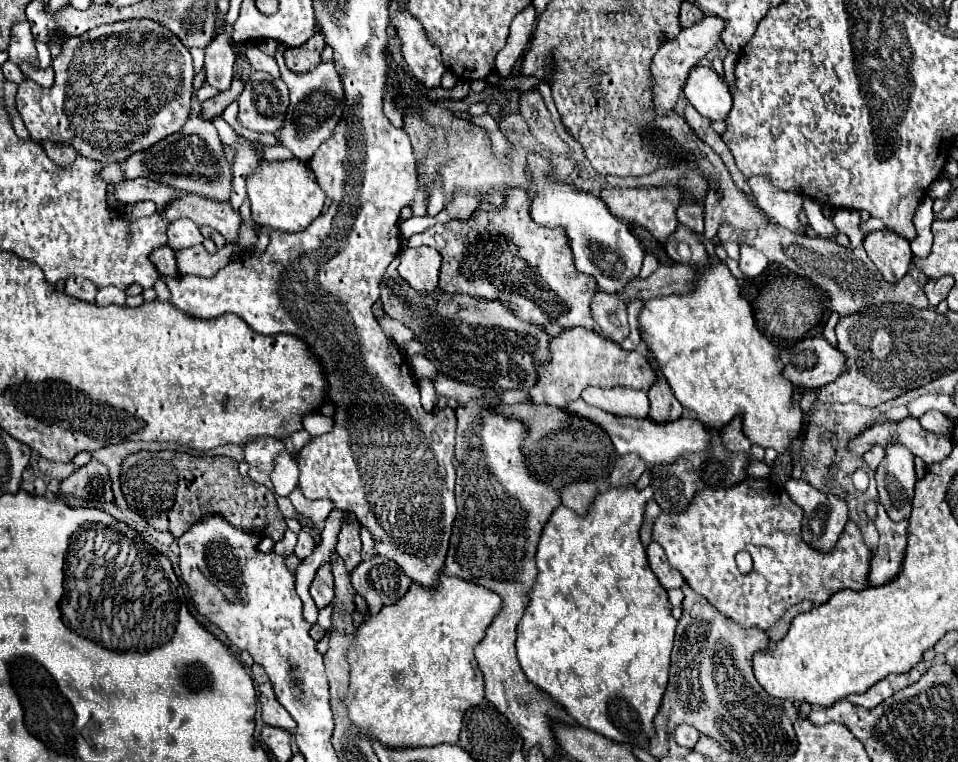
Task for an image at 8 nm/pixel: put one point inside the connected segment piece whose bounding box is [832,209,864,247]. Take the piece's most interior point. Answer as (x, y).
(847, 221)

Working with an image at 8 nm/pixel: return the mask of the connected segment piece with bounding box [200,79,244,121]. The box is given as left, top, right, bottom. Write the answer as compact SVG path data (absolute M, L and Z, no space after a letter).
M234 79L232 87L230 87L228 91L218 93L216 97L204 101L204 105L202 105L202 109L200 109L200 117L202 117L204 121L214 121L214 117L220 117L222 111L224 111L232 101L238 99L238 95L240 95L242 89L244 89L244 83L240 83L240 81Z

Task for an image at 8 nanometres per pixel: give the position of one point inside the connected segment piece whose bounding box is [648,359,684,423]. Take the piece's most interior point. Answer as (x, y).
(663, 406)

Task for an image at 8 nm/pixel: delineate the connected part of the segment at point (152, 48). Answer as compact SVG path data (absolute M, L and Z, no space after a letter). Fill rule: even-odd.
M120 21L116 25L90 29L78 37L66 37L52 67L56 71L56 81L50 89L24 79L16 93L18 113L22 115L30 139L40 145L42 141L68 143L82 157L110 165L122 163L130 155L150 149L188 121L194 79L192 57L180 39L176 39L174 33L168 33L162 25L156 25L156 21Z

